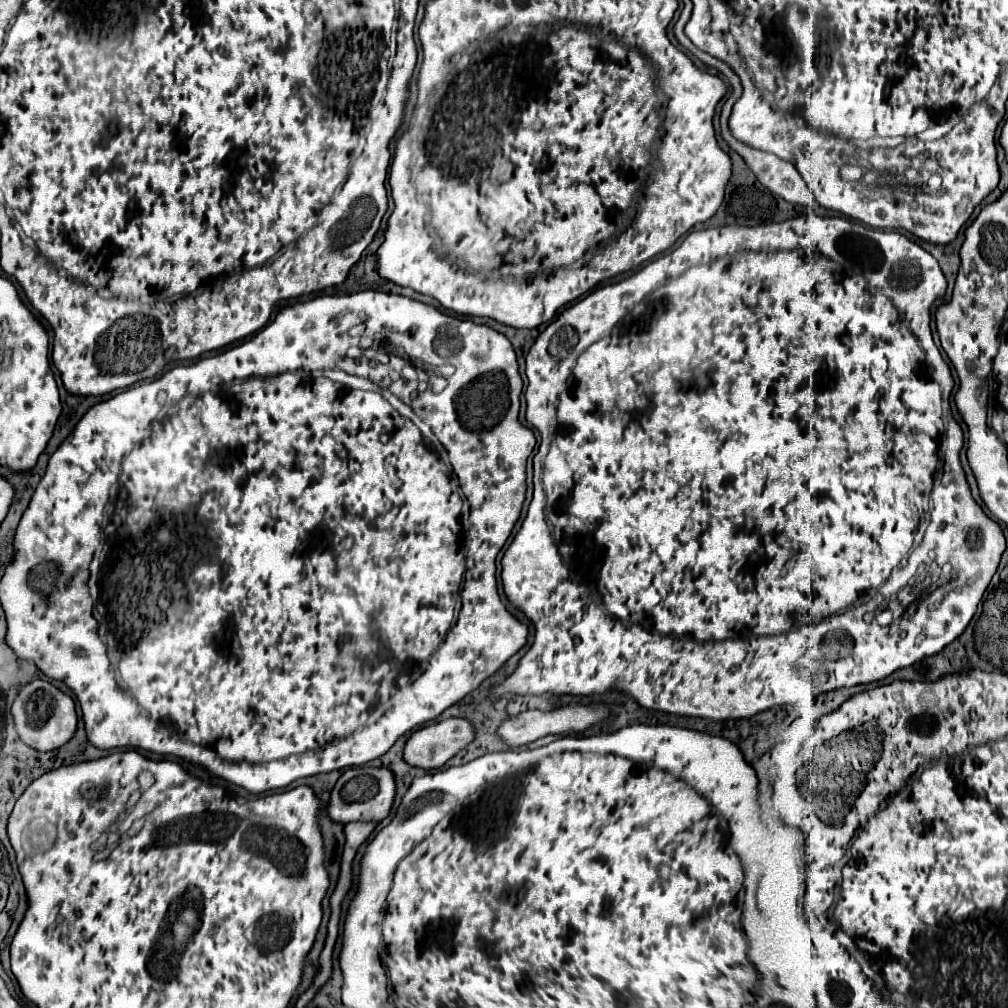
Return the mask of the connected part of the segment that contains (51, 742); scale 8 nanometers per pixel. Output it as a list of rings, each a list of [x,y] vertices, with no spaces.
[[[34,680],[26,684],[12,704],[12,716],[22,742],[42,752],[50,752],[64,746],[66,742],[70,742],[70,738],[74,738],[78,730],[78,714],[74,698],[56,688],[48,680]]]

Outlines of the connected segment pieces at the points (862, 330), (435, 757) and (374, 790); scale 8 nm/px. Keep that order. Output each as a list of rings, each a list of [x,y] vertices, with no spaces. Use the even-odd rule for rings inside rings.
[[[804,214],[778,224],[754,227],[732,224],[692,231],[676,250],[646,264],[622,282],[596,288],[562,312],[560,318],[536,338],[526,356],[526,420],[540,430],[542,444],[534,456],[534,498],[518,534],[502,558],[504,592],[508,600],[534,622],[536,636],[514,674],[490,692],[490,700],[506,694],[600,694],[618,688],[652,710],[708,720],[750,718],[762,710],[790,704],[804,696],[816,698],[836,688],[884,680],[894,670],[912,666],[956,640],[976,614],[984,590],[998,568],[1006,540],[1002,528],[990,520],[972,498],[960,464],[964,436],[951,413],[954,380],[930,332],[930,306],[942,298],[944,292],[946,278],[936,258],[906,236],[874,230],[844,218]],[[554,414],[558,422],[556,430]],[[546,480],[558,492],[556,502],[550,504],[550,520],[546,518]],[[934,480],[940,480],[940,484],[934,486]],[[930,494],[934,500],[930,532],[934,530],[934,538],[944,534],[944,552],[938,550],[938,562],[942,562],[940,566],[946,562],[952,564],[952,578],[930,596],[922,596],[910,622],[906,620],[912,612],[906,610],[900,622],[880,626],[872,614],[864,614],[862,604],[870,602],[866,602],[868,598],[864,596],[876,590],[879,604],[884,607],[893,590],[898,590],[896,580],[902,568],[908,566],[912,554],[924,540],[925,517],[932,507]],[[560,558],[568,568],[560,568]]]
[[[448,718],[410,736],[404,748],[404,760],[418,768],[442,768],[460,750],[476,738],[476,726],[468,718]]]
[[[362,766],[362,768],[350,768],[340,776],[336,782],[332,796],[330,796],[330,806],[328,806],[328,816],[340,824],[348,824],[354,820],[384,820],[392,812],[392,804],[396,798],[396,780],[394,774],[388,768],[374,768],[374,766]]]

